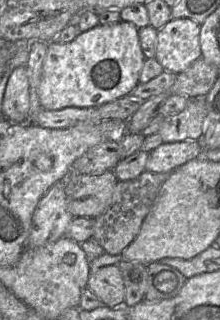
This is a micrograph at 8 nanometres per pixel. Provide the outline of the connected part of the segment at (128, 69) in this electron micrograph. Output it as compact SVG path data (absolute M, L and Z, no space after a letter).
M122 20L98 24L67 43L48 42L38 86L40 105L45 110L99 107L127 96L139 83L144 60L138 28Z

